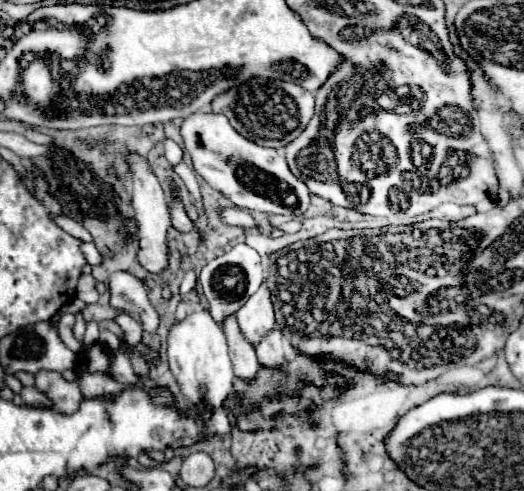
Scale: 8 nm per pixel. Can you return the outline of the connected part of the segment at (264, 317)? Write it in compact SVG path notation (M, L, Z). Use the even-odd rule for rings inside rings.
M266 283L246 301L246 305L238 311L238 327L250 345L258 345L266 333L274 329L274 309L270 301L270 291Z

